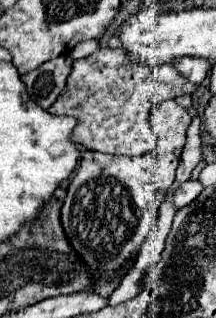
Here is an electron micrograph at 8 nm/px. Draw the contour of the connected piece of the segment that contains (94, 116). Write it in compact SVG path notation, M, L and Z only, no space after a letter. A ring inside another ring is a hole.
M100 49L72 65L66 89L52 103L48 113L74 117L76 129L72 141L92 151L110 155L140 157L156 145L156 137L148 125L150 111L166 99L192 95L196 85L182 77L172 65L154 69L150 65L124 65L126 55L120 49Z

